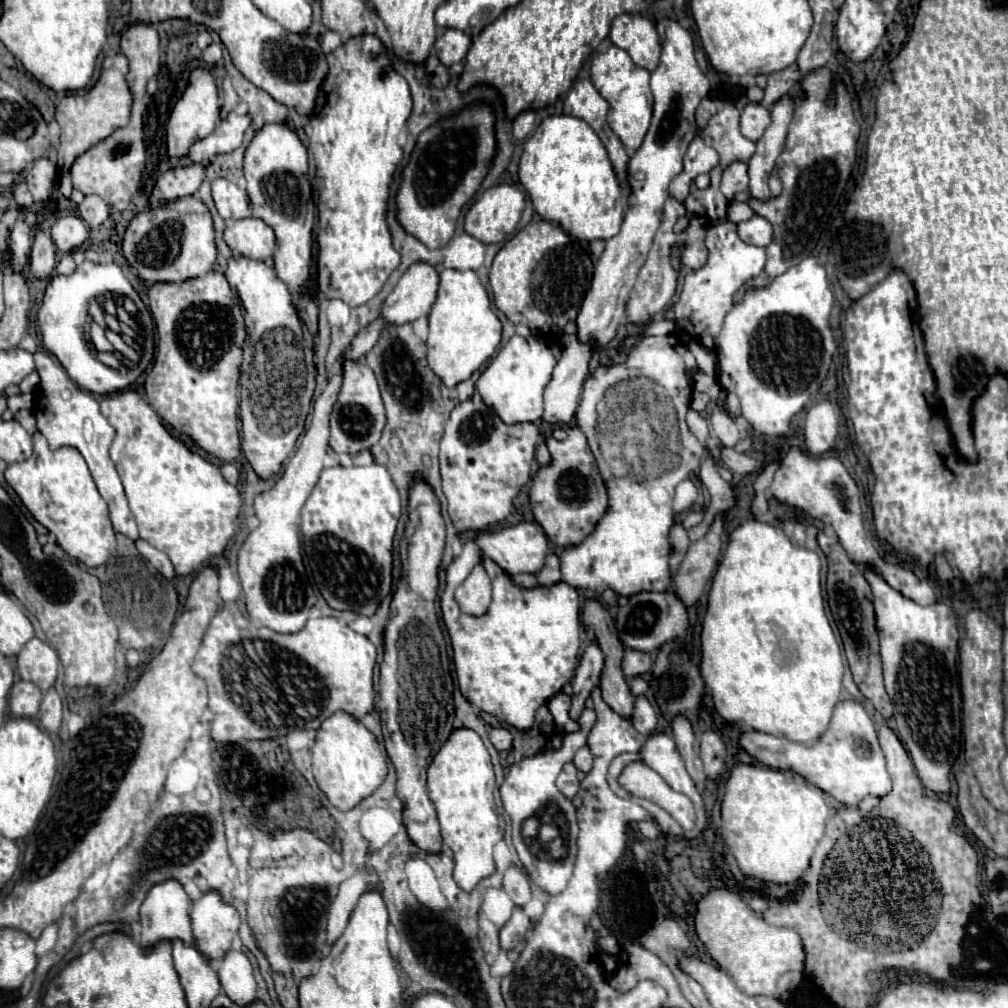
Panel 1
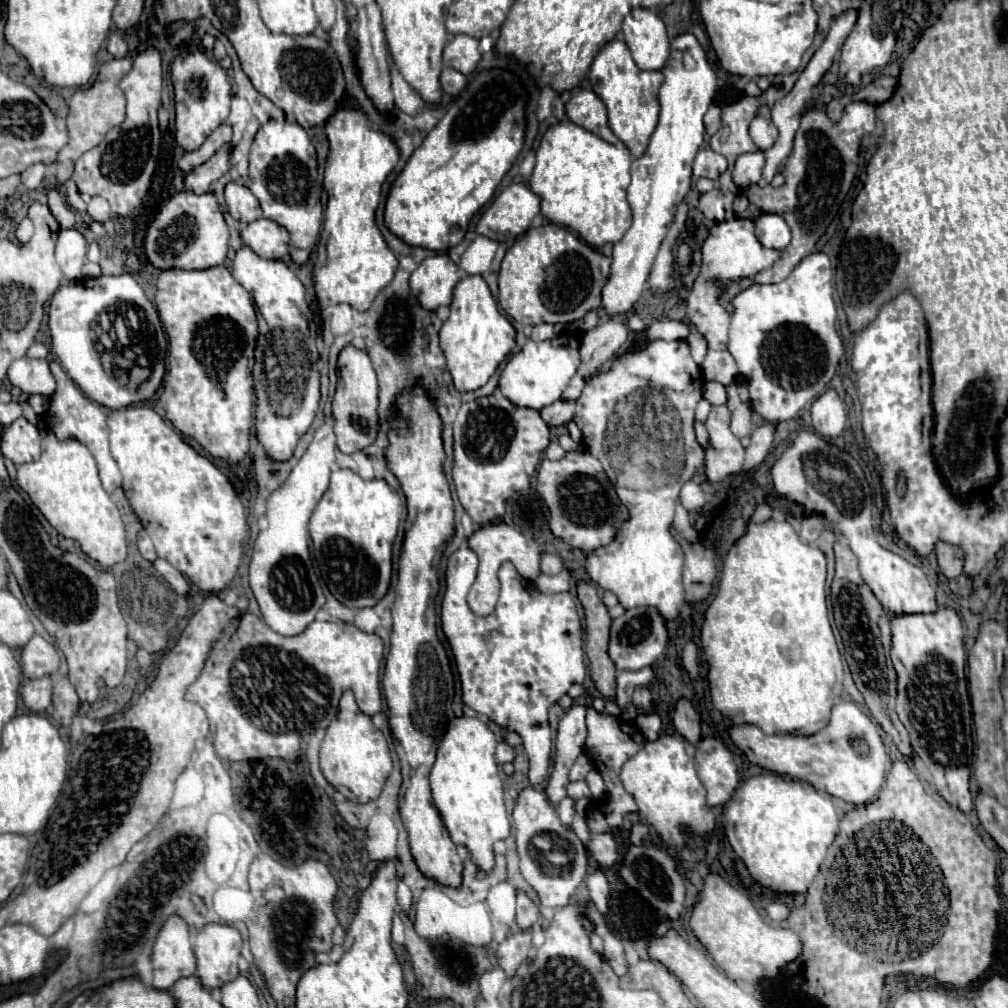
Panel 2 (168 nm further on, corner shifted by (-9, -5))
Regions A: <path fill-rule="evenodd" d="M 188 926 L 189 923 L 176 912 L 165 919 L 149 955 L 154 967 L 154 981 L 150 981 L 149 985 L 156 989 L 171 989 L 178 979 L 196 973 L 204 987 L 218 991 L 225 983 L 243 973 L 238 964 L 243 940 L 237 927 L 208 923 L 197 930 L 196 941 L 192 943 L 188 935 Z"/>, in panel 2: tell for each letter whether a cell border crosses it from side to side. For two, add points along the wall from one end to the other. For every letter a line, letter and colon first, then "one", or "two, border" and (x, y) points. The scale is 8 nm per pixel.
A: two, border (193, 943), (195, 958), (196, 972)

